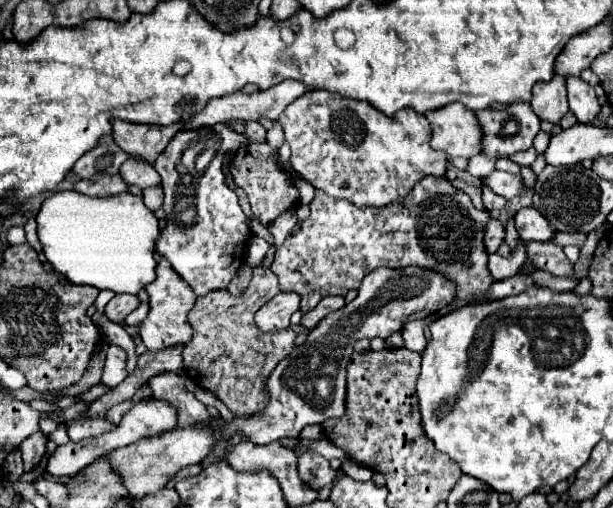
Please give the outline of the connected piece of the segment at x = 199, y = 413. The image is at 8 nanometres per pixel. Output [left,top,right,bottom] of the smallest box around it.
[149,372,219,430]

